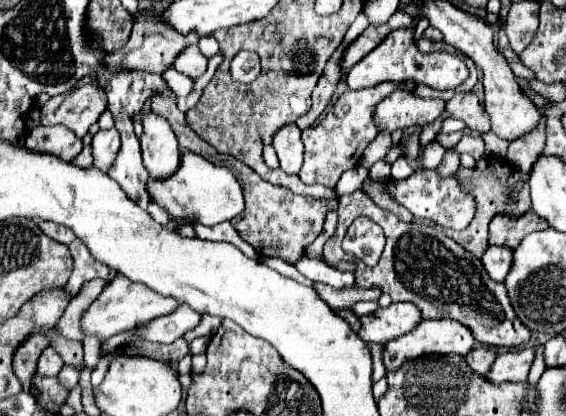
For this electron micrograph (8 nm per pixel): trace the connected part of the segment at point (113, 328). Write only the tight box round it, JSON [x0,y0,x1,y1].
[80,276,180,342]

